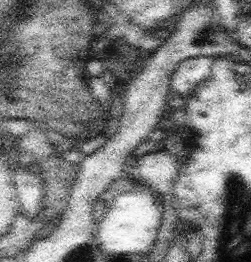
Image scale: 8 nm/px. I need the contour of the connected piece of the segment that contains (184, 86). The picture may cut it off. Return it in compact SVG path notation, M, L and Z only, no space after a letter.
M211 56L183 60L175 68L170 91L183 97L187 96L200 82L209 78L213 64L214 60Z

